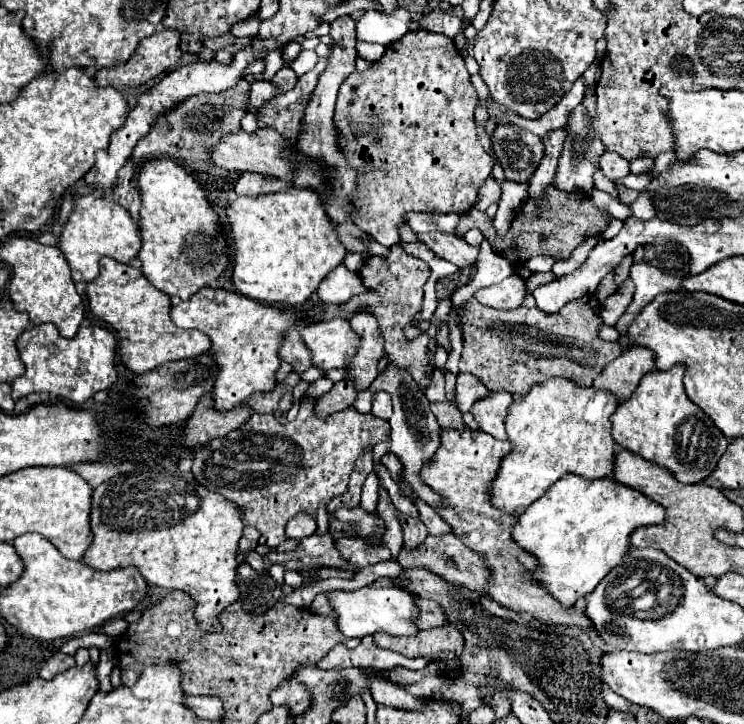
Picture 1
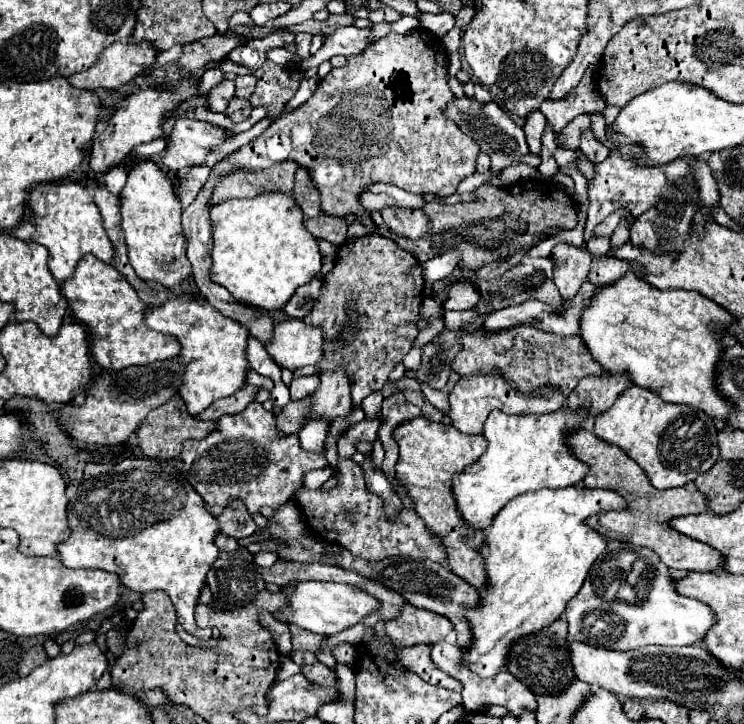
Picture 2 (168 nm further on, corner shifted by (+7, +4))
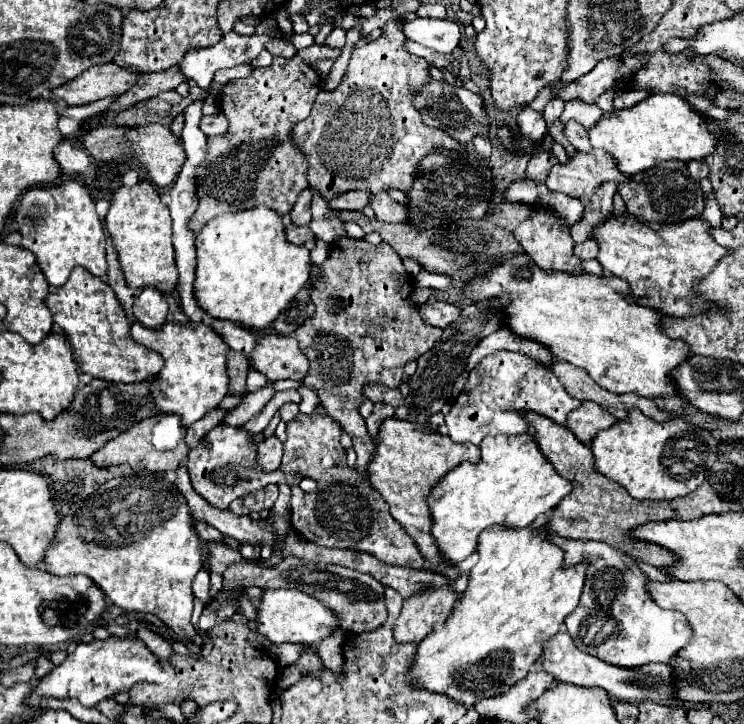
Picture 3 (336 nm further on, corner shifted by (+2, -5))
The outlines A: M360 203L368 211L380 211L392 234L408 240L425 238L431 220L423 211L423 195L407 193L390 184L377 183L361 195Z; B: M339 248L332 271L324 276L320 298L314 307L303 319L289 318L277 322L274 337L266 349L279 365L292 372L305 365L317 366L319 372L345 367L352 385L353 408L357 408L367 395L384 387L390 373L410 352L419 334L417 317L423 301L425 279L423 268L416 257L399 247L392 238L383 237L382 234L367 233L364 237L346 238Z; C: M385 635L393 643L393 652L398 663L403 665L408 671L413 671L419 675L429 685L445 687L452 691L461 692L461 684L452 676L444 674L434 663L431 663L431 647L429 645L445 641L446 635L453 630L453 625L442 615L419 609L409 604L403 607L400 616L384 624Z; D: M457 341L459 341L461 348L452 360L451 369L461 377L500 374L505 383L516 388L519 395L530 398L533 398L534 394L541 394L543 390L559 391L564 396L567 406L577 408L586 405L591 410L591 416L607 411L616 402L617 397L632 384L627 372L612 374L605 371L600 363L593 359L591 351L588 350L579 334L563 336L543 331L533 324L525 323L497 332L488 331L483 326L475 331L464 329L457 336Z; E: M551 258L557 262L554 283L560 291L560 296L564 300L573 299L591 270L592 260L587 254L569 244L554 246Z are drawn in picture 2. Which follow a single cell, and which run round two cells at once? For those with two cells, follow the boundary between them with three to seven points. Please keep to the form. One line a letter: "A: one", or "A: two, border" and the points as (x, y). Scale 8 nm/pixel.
A: two, border (422, 210), (387, 208), (381, 212)
B: two, border (302, 320), (318, 326), (323, 331), (323, 356), (317, 366)
C: two, border (393, 646), (413, 646), (421, 643), (425, 643), (428, 646)
D: two, border (604, 370), (601, 374), (588, 374), (584, 376), (566, 398)
E: one

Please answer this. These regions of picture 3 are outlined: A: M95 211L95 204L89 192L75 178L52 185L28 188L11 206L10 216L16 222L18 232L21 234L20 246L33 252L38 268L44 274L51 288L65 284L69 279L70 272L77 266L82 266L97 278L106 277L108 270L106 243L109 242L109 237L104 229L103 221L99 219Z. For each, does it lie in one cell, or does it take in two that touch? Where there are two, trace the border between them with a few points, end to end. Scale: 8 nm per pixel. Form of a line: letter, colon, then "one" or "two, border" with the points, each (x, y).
A: one

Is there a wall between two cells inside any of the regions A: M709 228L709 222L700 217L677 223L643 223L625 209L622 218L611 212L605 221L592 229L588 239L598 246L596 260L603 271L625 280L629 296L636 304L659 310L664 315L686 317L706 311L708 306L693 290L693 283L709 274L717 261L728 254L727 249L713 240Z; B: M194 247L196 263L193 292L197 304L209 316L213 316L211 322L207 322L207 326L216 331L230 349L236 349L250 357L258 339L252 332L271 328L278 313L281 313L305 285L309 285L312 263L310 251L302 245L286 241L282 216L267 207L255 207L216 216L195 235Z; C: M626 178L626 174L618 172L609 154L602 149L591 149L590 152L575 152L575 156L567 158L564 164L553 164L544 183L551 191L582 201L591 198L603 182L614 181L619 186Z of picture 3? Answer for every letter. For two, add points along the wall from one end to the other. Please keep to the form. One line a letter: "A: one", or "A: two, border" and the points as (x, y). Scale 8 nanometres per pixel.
A: one
B: two, border (213, 318), (227, 319), (239, 323), (252, 331)
C: one

